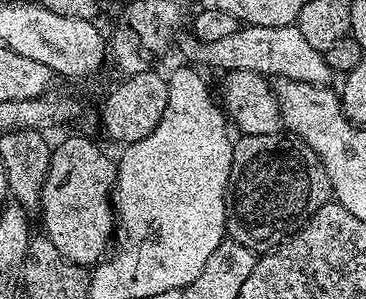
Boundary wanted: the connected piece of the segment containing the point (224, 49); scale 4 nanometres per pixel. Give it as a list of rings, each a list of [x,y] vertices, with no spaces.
[[[249,24],[241,27],[239,32],[230,34],[230,38],[217,40],[202,40],[195,34],[184,36],[180,40],[180,52],[187,63],[192,66],[209,64],[212,68],[224,68],[225,73],[234,70],[250,70],[259,72],[265,78],[279,78],[280,80],[297,80],[307,84],[321,86],[329,83],[334,74],[326,66],[324,53],[321,49],[310,46],[306,38],[302,38],[296,24],[286,26],[258,26]]]

